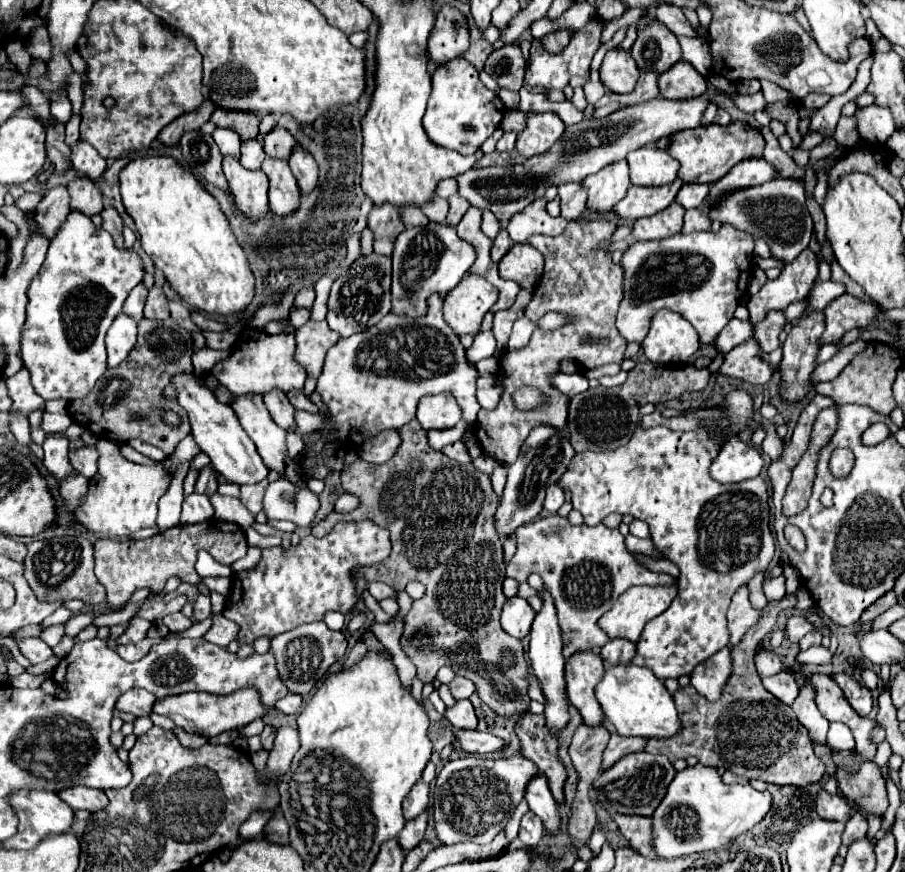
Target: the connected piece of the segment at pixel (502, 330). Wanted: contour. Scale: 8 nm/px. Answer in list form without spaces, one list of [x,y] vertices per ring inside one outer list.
[[[521,290],[517,294],[517,300],[511,308],[507,310],[501,310],[495,314],[495,322],[493,322],[493,332],[495,332],[495,338],[497,338],[497,356],[501,356],[501,352],[505,352],[507,348],[507,340],[509,340],[509,334],[511,334],[511,326],[517,318],[523,316],[525,312],[525,306],[529,304],[531,300],[531,292],[529,290]]]

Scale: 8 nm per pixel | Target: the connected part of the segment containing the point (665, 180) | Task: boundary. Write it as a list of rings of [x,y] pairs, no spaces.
[[[645,146],[627,154],[631,182],[635,186],[665,186],[677,178],[679,162],[667,150]]]

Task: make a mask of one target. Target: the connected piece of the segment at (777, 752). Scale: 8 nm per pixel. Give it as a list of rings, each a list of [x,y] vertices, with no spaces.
[[[795,594],[767,602],[761,620],[747,632],[747,652],[745,636],[741,638],[741,644],[733,646],[733,674],[717,702],[705,700],[691,686],[679,688],[673,698],[683,722],[683,730],[669,740],[647,740],[645,752],[665,754],[671,762],[697,756],[705,766],[725,766],[737,776],[745,776],[749,780],[757,778],[769,784],[807,786],[819,782],[825,776],[825,766],[813,754],[805,726],[797,720],[797,716],[793,716],[791,706],[781,704],[763,688],[755,670],[757,644],[771,632],[779,612],[785,608],[795,608],[795,602]]]

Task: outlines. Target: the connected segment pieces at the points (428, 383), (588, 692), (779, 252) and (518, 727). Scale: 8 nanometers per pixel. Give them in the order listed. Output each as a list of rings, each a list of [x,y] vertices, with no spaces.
[[[429,296],[429,310],[421,320],[409,320],[405,316],[397,316],[389,312],[379,324],[373,328],[367,328],[365,332],[357,332],[349,338],[339,338],[335,346],[329,348],[325,366],[321,376],[317,378],[317,392],[321,394],[323,404],[327,406],[325,410],[325,422],[311,432],[309,438],[305,438],[305,448],[309,446],[315,454],[313,460],[305,454],[301,458],[301,470],[309,472],[313,478],[323,480],[331,470],[323,462],[323,448],[329,442],[335,442],[341,448],[357,448],[357,438],[367,440],[375,436],[381,430],[387,428],[401,428],[409,420],[415,418],[417,402],[427,396],[427,394],[441,394],[441,392],[451,392],[457,398],[457,404],[463,408],[463,418],[467,422],[475,422],[477,412],[481,410],[477,398],[475,398],[475,382],[477,382],[477,368],[469,364],[467,360],[467,350],[461,346],[459,336],[449,328],[449,324],[443,318],[443,300],[441,296]]]
[[[585,650],[585,652],[577,652],[565,664],[569,700],[579,710],[579,714],[583,718],[583,724],[587,724],[587,726],[601,726],[605,722],[605,714],[601,712],[601,706],[597,704],[597,698],[595,698],[595,686],[601,682],[601,676],[605,674],[605,666],[603,666],[603,662],[599,662],[599,658],[601,656]]]
[[[775,178],[761,186],[739,190],[709,210],[709,218],[723,224],[733,224],[755,238],[763,238],[773,252],[773,258],[781,258],[785,262],[795,260],[801,250],[809,246],[813,236],[813,218],[805,204],[805,188],[801,180]]]
[[[523,712],[515,724],[515,734],[521,742],[521,752],[537,764],[537,768],[547,776],[551,794],[557,802],[563,800],[563,784],[567,772],[557,758],[557,738],[547,730],[545,716]]]

